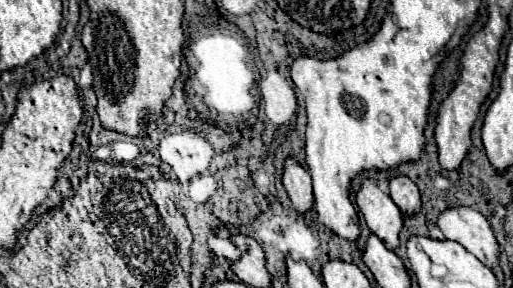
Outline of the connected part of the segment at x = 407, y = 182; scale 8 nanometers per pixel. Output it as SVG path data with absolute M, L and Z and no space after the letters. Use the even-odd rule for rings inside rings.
M392 176L390 178L390 198L400 208L400 212L406 216L418 214L418 210L420 210L418 186L406 176Z

